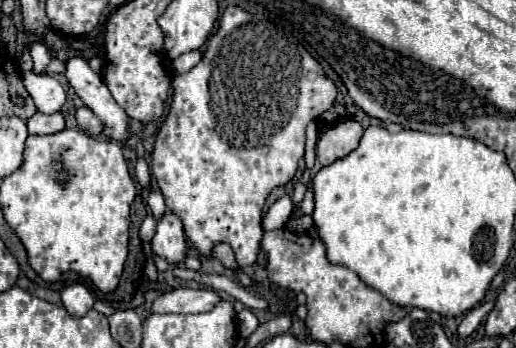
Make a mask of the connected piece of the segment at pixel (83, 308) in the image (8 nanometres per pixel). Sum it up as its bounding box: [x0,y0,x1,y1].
[60,283,94,317]

